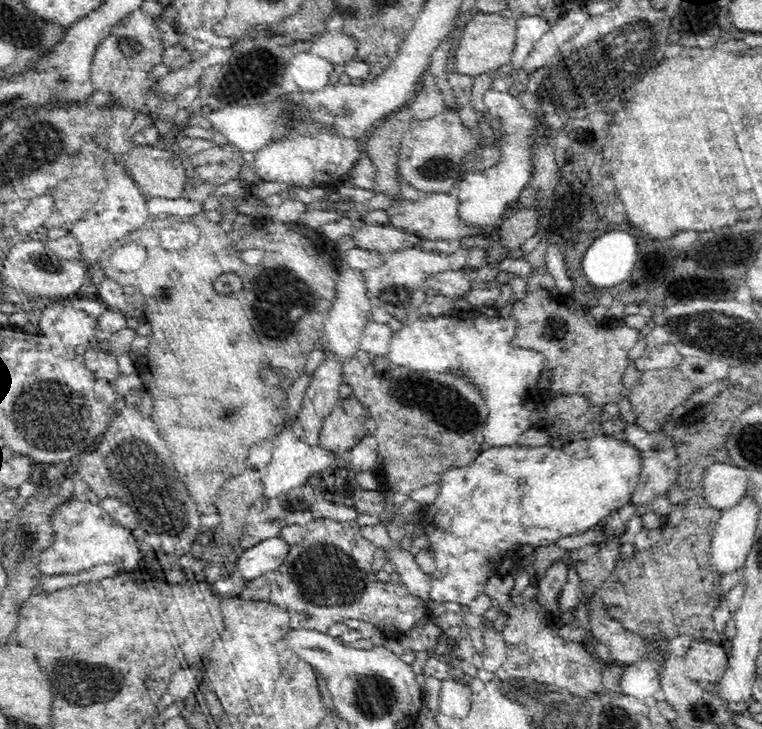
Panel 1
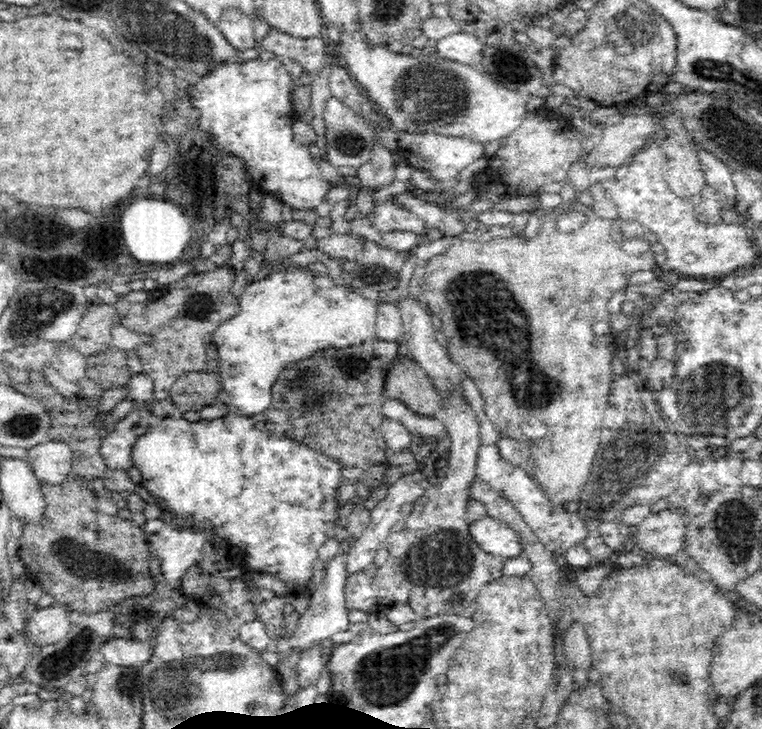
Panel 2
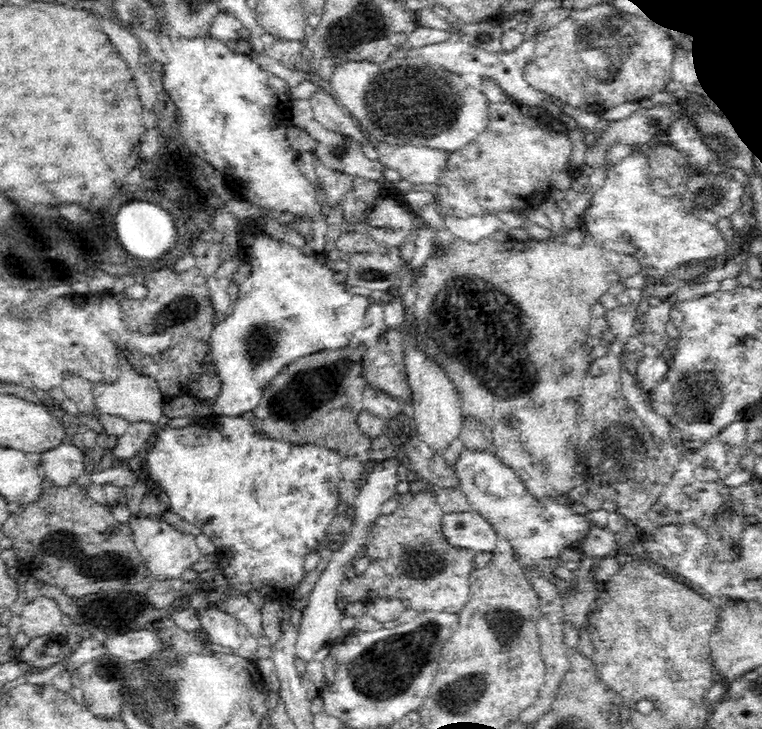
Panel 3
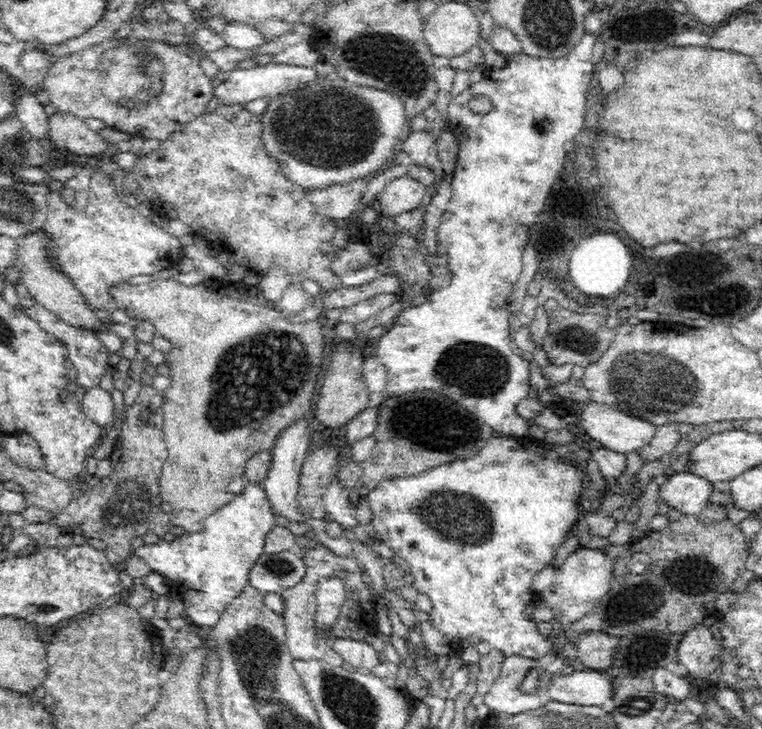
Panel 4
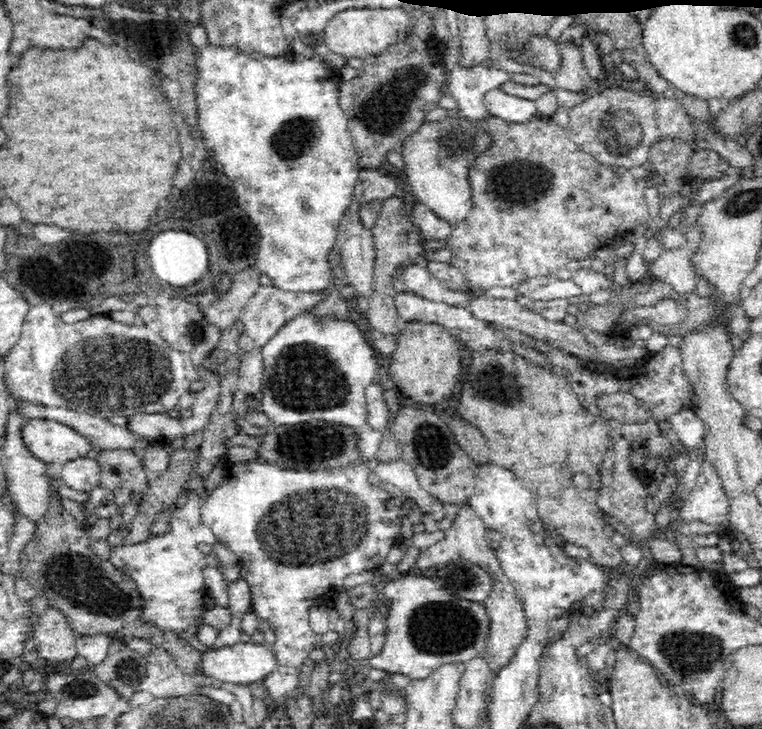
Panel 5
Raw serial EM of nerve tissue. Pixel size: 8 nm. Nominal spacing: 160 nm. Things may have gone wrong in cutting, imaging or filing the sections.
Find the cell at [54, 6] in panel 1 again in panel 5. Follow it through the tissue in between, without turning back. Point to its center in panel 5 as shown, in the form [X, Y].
[710, 49]

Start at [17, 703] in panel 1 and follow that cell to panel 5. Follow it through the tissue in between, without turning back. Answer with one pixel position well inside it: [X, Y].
[761, 686]

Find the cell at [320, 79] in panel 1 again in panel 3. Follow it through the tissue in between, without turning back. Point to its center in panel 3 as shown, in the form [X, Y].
[472, 63]

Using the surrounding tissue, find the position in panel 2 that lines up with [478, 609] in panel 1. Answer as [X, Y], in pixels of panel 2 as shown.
[271, 583]

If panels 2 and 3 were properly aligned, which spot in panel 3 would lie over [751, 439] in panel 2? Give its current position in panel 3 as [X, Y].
[736, 436]

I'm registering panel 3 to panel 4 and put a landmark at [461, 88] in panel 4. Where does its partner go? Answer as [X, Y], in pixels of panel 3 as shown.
[282, 70]

